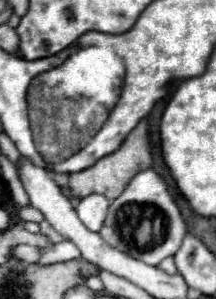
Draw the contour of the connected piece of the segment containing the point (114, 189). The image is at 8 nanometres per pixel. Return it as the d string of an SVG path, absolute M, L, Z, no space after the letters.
M144 118L128 134L124 144L116 152L104 156L94 166L90 166L90 168L86 168L82 172L70 174L70 192L76 198L84 198L88 194L98 192L98 194L104 194L110 200L114 200L114 198L118 198L122 194L122 190L128 186L128 182L130 182L130 178L134 178L134 174L138 174L138 172L142 172L142 170L146 170L150 166L152 166L152 154L150 154L150 140L148 140L148 120Z

